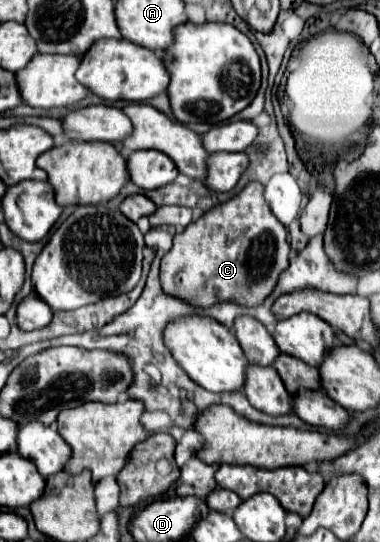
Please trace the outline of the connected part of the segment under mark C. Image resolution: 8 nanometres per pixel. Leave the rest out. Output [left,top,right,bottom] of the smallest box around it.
[160,183,288,307]

